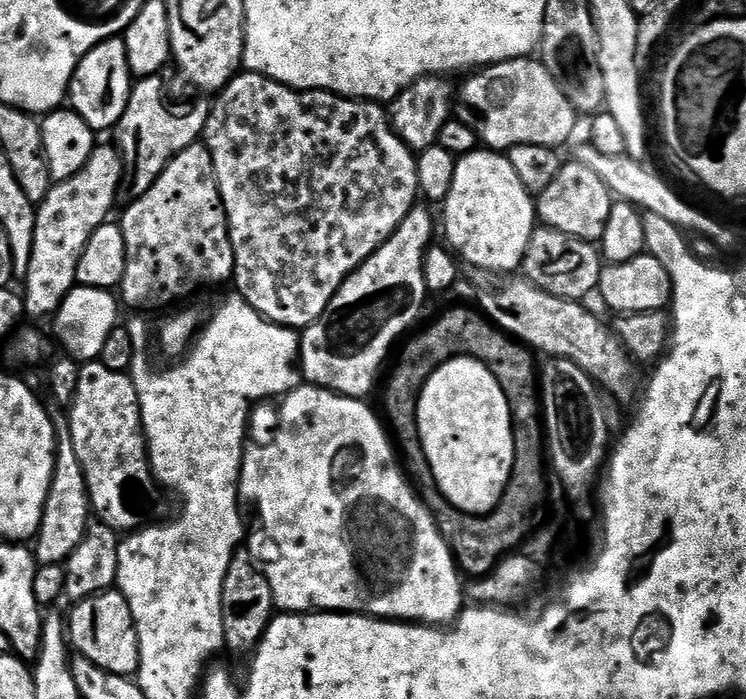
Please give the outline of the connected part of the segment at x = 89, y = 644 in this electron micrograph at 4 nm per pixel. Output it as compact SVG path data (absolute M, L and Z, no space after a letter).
M119 590L94 594L82 602L72 604L70 610L72 610L72 617L70 615L67 617L66 627L71 647L79 655L90 658L90 662L94 662L94 666L98 666L110 674L118 674L129 678L135 677L140 665L140 647L138 646L138 634L134 626L134 614L130 614L130 602L126 602L123 594Z

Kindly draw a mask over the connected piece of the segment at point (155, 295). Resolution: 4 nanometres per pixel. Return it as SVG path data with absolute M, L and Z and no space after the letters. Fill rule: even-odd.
M202 142L190 145L168 163L166 170L142 194L142 198L127 205L124 217L118 220L122 238L126 238L126 274L118 289L119 295L132 308L164 308L176 304L203 288L216 288L236 275L234 246L230 242L230 230L224 203L216 185L216 171L212 165L210 150Z

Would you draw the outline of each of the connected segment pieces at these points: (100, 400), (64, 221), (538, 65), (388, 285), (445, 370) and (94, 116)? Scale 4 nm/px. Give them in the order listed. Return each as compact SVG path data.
M99 362L85 363L68 416L95 519L120 534L153 523L164 508L165 493L148 463L148 441L144 439L140 403L131 375L110 370L110 366Z
M101 143L96 147L90 154L90 162L86 162L74 178L55 181L36 209L34 250L30 254L28 272L22 278L22 299L29 317L36 320L55 317L66 294L77 287L78 258L82 258L82 250L86 250L90 234L94 234L98 226L109 223L111 216L108 215L118 204L124 159L120 157L119 148L108 144Z
M539 59L503 60L481 67L458 88L458 118L466 122L489 149L546 146L559 149L576 132L576 105L554 74Z
M423 206L412 209L412 213L401 222L398 230L374 253L354 274L342 282L338 294L326 306L322 318L303 329L300 338L300 371L303 379L319 388L328 388L340 396L367 397L367 392L376 384L376 375L392 347L397 347L396 339L415 322L424 308L424 299L430 296L424 277L424 253L433 243L432 216Z
M454 356L439 364L420 391L418 430L440 493L470 516L492 512L517 465L512 411L487 364L472 356Z
M123 39L103 40L84 55L74 70L72 80L68 83L67 99L72 111L77 112L92 127L93 132L103 134L107 128L108 131L115 129L116 123L122 118L126 102L130 102L133 83L134 77L126 58Z

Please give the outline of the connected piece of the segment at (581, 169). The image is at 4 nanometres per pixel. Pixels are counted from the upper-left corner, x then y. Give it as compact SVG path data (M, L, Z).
M575 162L561 163L558 178L546 186L546 190L538 193L536 214L539 223L545 228L562 230L562 234L570 234L574 238L599 242L606 230L606 221L610 219L610 210L614 197L606 182L584 166Z

